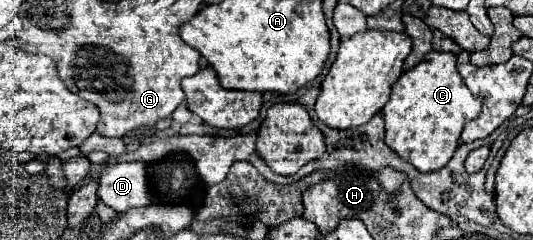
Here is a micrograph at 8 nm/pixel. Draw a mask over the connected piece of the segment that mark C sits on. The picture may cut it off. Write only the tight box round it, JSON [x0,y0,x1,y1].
[382,50,482,172]

